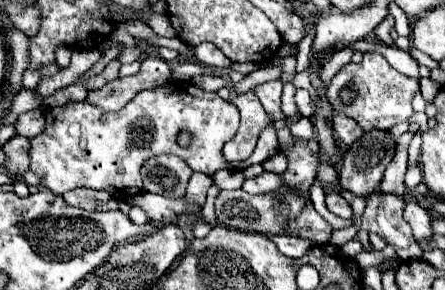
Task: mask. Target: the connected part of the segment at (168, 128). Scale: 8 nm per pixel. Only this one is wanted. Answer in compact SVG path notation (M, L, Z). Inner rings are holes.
M173 81L171 87L163 85L157 89L149 89L149 91L141 91L139 95L135 95L121 111L103 111L101 107L95 107L91 103L67 103L63 107L55 107L55 109L47 109L47 129L39 135L31 139L31 171L37 173L43 179L43 185L47 189L51 189L55 195L63 195L65 191L71 191L75 187L89 187L89 189L99 189L99 191L107 191L109 195L115 195L115 199L129 199L137 193L141 193L141 175L139 169L145 163L145 159L155 157L155 155L163 155L163 153L175 153L181 159L187 161L187 165L193 171L205 173L205 175L215 175L221 169L247 169L253 163L265 163L271 155L277 153L277 135L273 127L267 127L261 131L257 147L253 151L253 155L245 161L239 163L229 163L223 157L223 145L235 137L237 129L239 129L239 109L233 103L227 103L225 99L221 99L217 93L207 93L203 89L199 89L193 83L187 81ZM181 131L189 131L191 135L191 143L187 147L181 147L177 143L177 135Z

